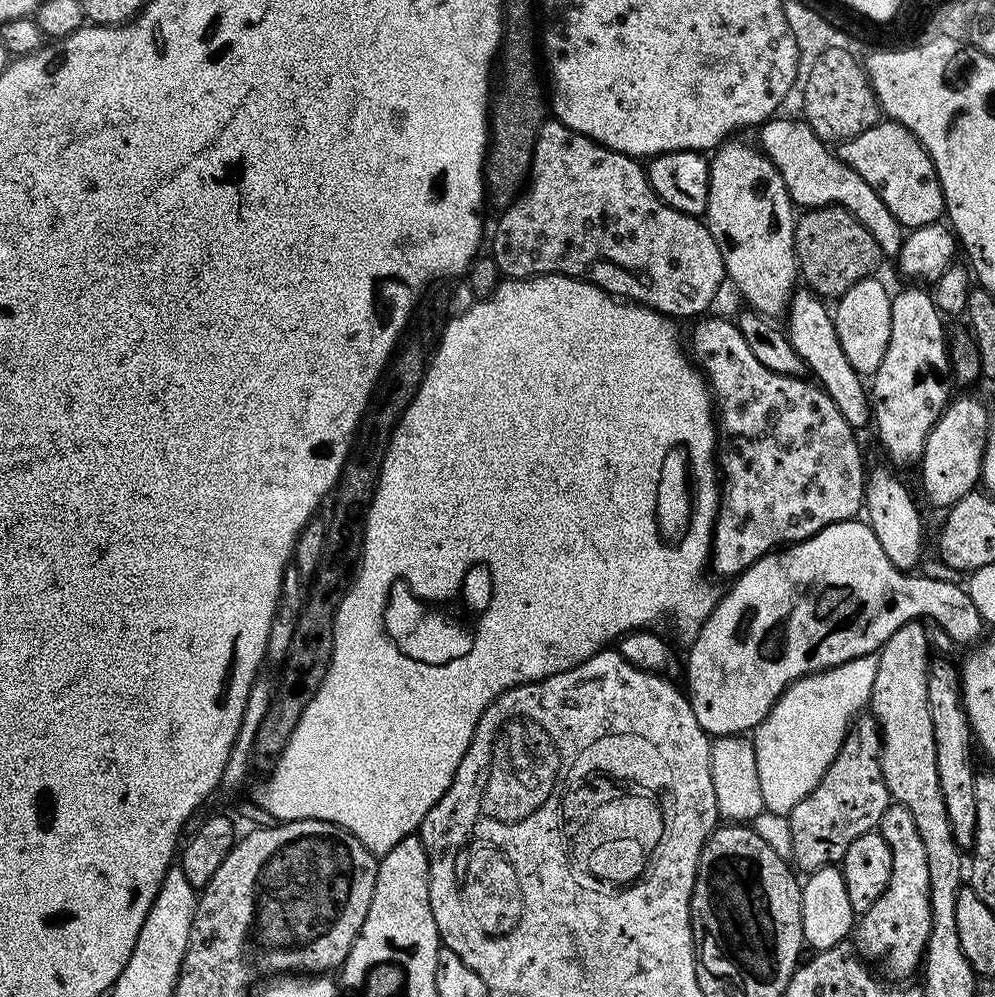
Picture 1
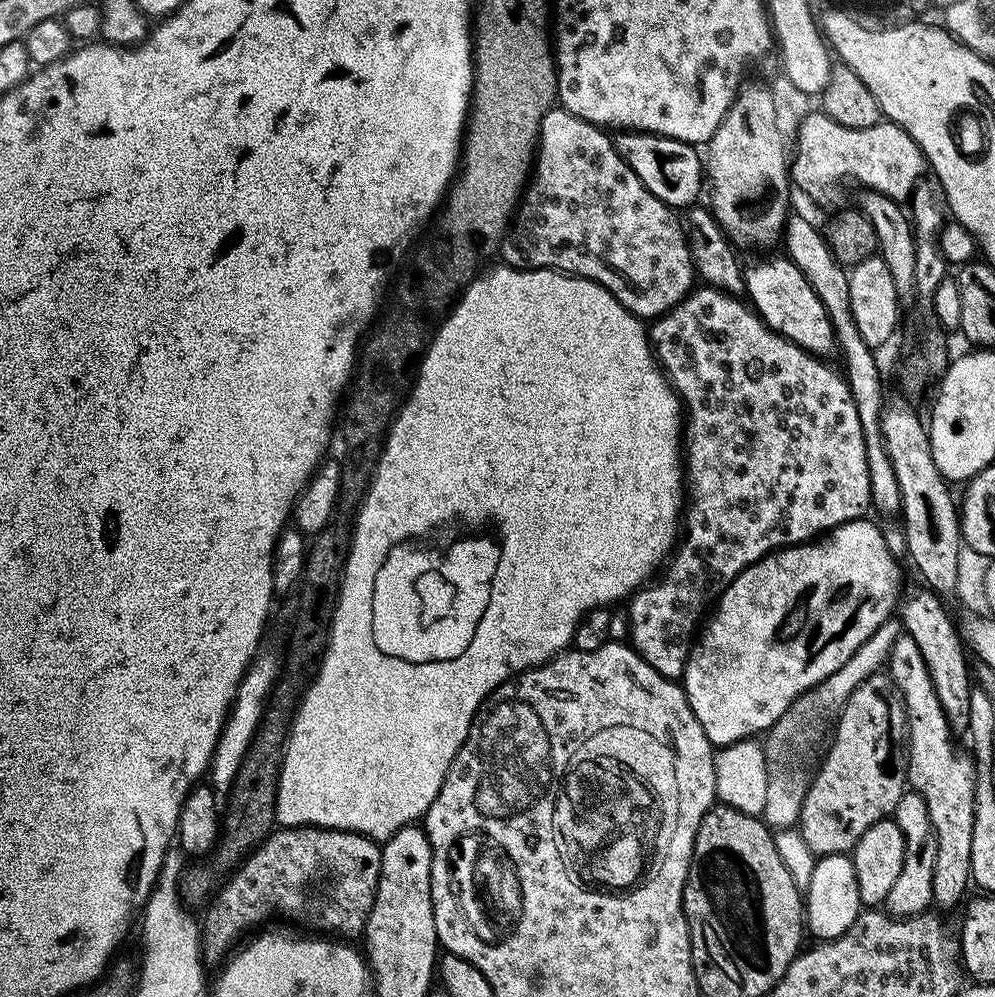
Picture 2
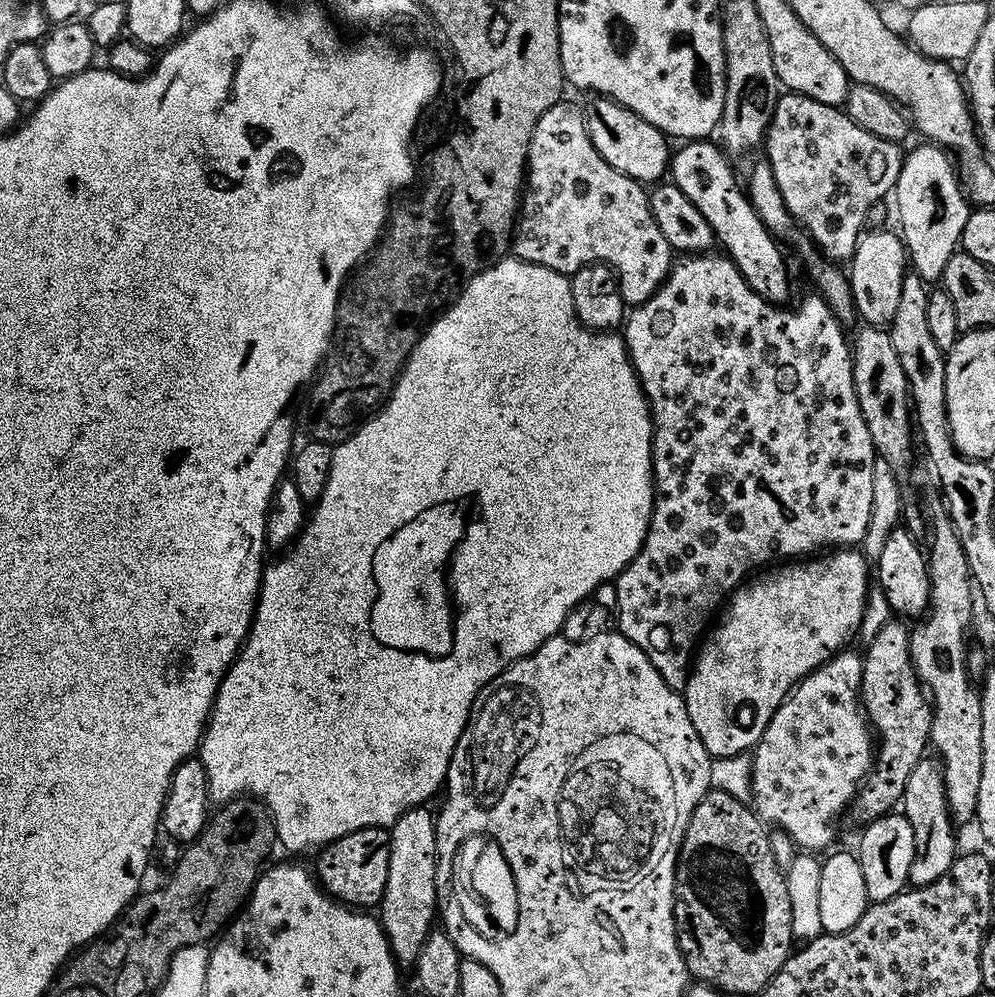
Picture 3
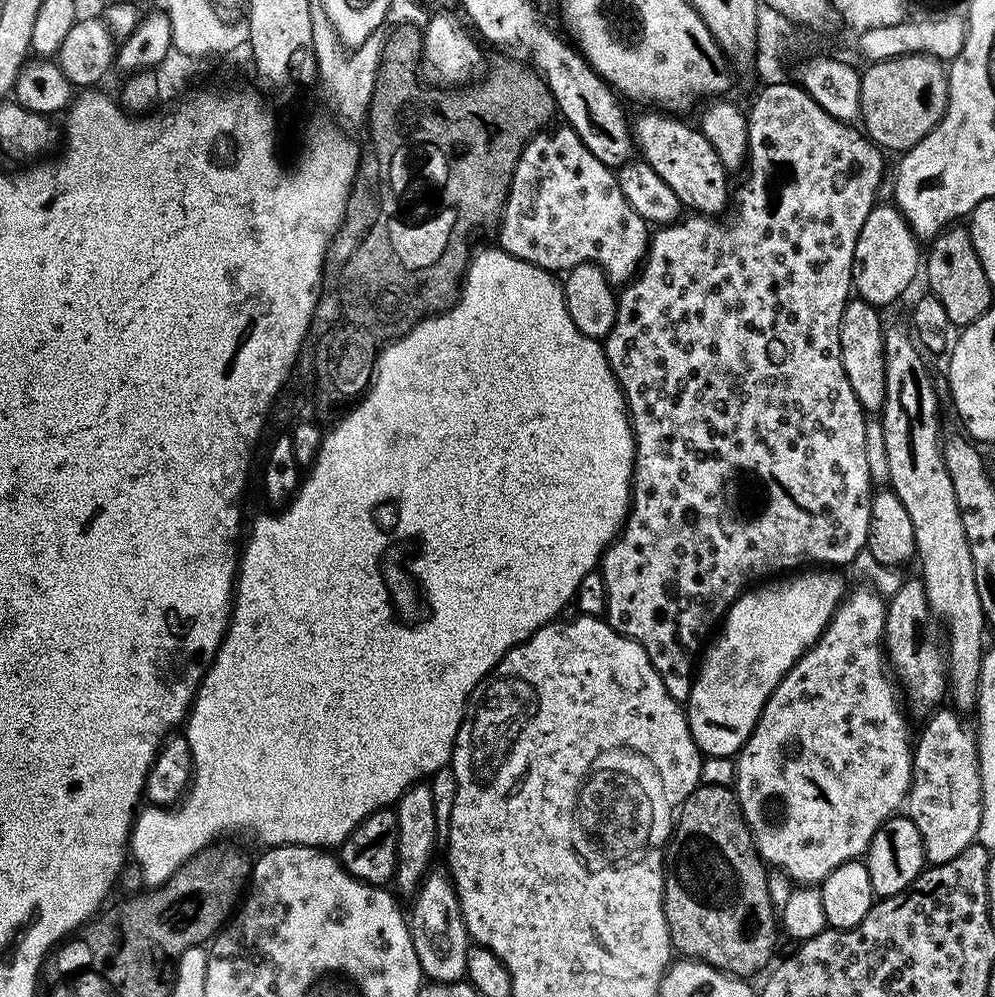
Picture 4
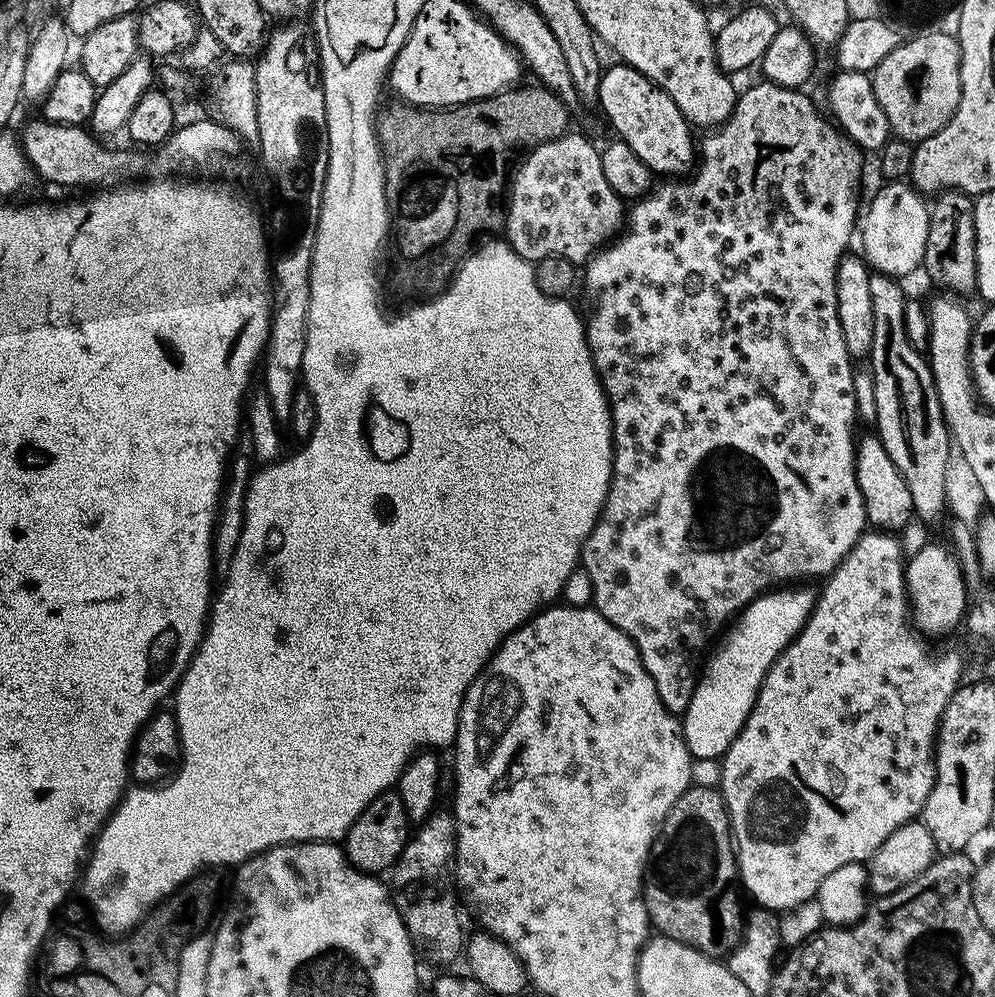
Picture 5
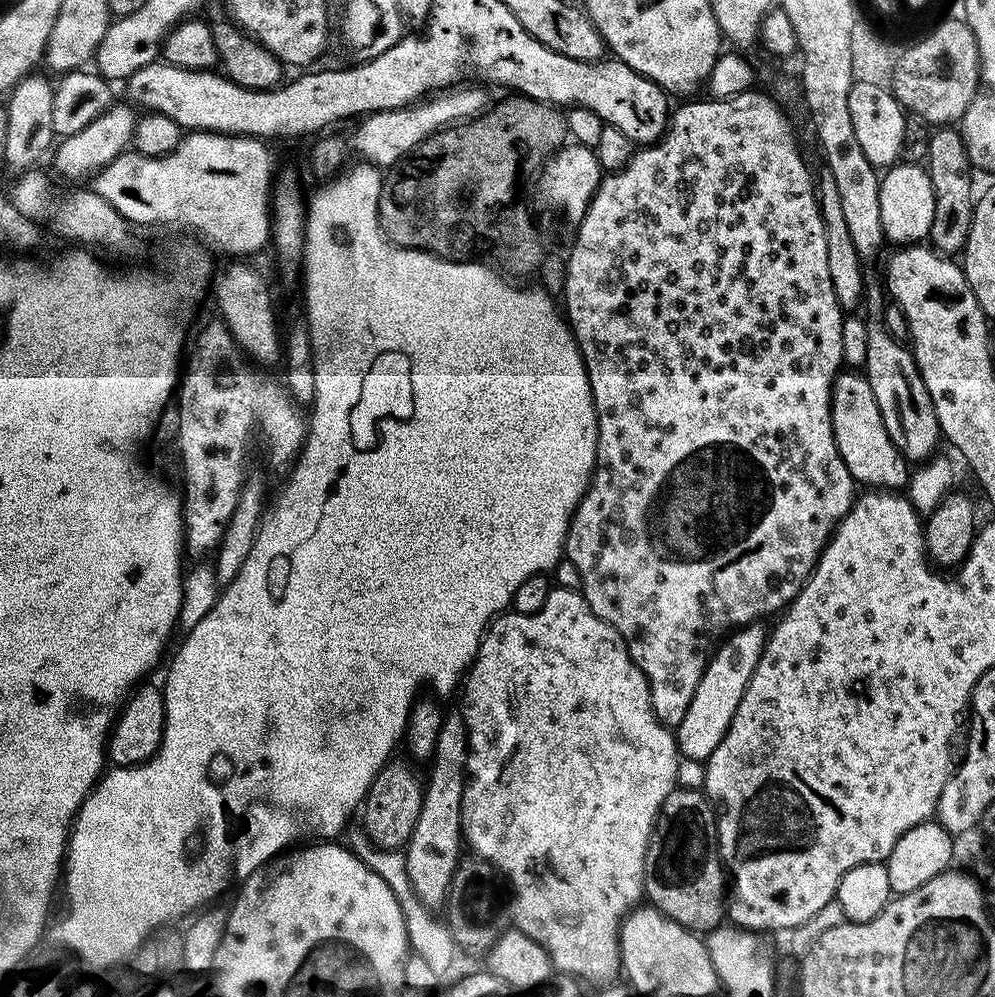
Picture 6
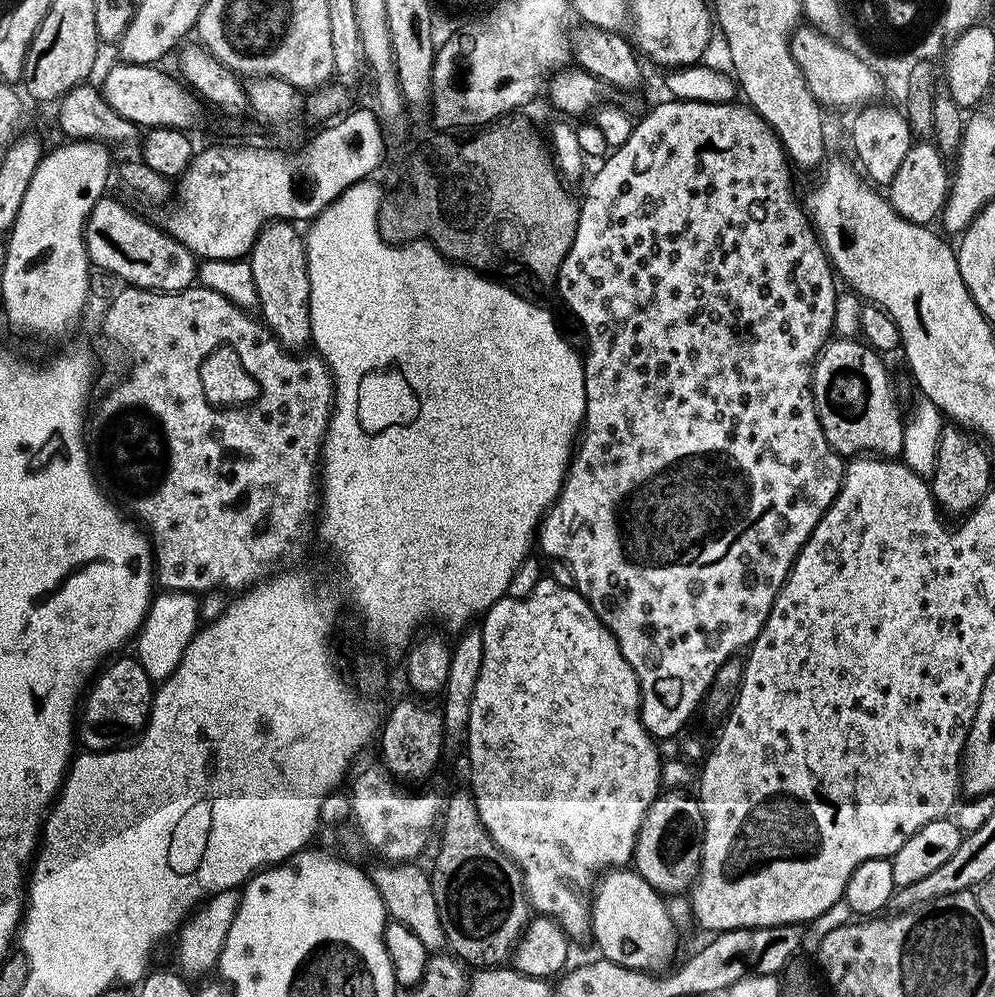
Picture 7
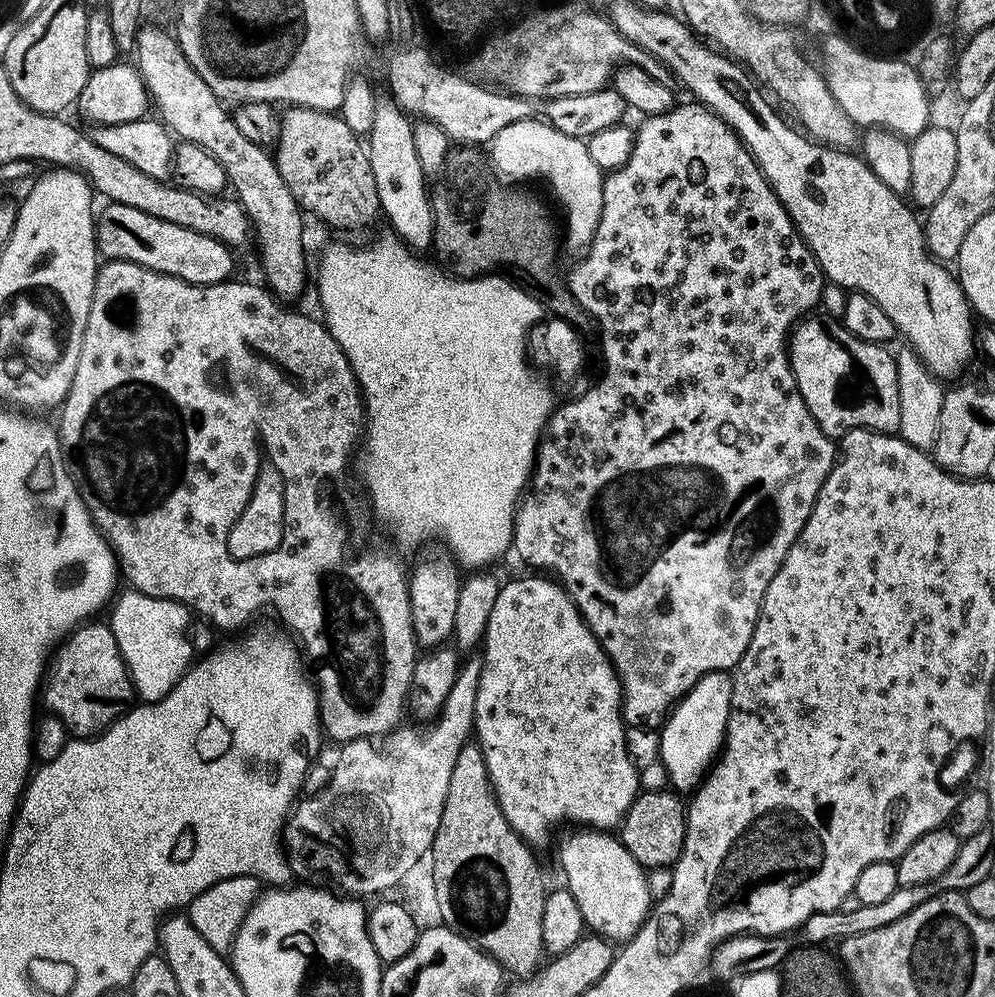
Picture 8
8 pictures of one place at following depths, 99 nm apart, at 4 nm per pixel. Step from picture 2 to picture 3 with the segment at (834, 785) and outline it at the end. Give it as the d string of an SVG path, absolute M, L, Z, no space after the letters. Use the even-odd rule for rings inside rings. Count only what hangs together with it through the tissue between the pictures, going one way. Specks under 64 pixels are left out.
M896 618L888 620L872 640L867 641L866 648L868 649L863 649L862 652L864 665L862 666L859 697L867 723L878 733L878 747L874 752L874 763L854 800L855 807L860 807L864 818L883 816L889 810L895 809L892 808L895 804L897 807L901 803L906 778L910 778L910 770L914 770L914 766L925 755L924 746L926 748L930 742L932 705L920 679L916 677L916 672L912 669L912 656L908 652L910 628L909 625L904 624L907 623Z

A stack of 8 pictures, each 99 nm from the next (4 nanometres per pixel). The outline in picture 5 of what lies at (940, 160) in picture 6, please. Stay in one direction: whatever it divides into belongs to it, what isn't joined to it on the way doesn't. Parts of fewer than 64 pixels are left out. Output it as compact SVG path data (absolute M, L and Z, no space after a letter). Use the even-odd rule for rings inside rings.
M948 189L935 197L929 211L926 250L922 270L938 286L956 296L973 293L977 284L977 244L974 234L973 199L964 192Z

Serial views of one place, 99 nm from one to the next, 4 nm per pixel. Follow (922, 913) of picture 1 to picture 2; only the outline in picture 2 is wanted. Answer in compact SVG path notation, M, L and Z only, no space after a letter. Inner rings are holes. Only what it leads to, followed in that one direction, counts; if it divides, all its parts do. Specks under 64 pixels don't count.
M908 790L902 798L898 798L894 819L898 830L902 830L904 857L902 858L902 871L898 873L898 879L894 882L890 894L885 898L883 907L891 915L901 918L917 916L919 912L929 911L934 904L931 891L934 862L938 855L938 838L934 834L934 826L926 810L926 802L917 792Z

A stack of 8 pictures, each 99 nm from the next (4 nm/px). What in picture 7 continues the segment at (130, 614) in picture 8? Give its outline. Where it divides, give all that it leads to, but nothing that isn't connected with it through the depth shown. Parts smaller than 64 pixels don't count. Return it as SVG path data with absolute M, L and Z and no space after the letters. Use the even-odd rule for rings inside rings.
M168 590L159 593L148 608L147 617L136 638L136 656L154 682L167 680L177 669L186 646L199 631L200 608L197 600L199 599L195 593Z

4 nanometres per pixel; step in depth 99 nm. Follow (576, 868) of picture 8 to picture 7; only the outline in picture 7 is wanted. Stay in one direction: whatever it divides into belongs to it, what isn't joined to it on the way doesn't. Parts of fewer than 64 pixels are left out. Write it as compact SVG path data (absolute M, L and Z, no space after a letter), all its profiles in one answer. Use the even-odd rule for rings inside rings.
M608 870L599 877L590 900L590 919L592 921L591 939L596 939L600 947L599 955L605 960L621 964L623 968L639 968L641 970L660 970L660 968L676 952L678 931L672 924L664 905L665 897L655 892L634 870Z

